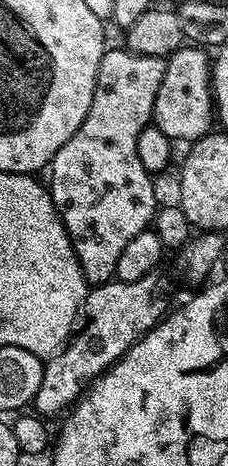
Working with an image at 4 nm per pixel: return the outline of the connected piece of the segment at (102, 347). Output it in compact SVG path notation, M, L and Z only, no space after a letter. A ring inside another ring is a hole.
M151 272L146 278L138 278L138 282L125 284L113 279L106 284L97 284L89 291L82 309L88 325L84 329L81 327L64 349L45 363L42 386L38 386L34 401L35 411L41 417L59 417L67 413L107 368L118 363L137 340L164 319L170 305L164 297L164 284L158 277L156 272Z

